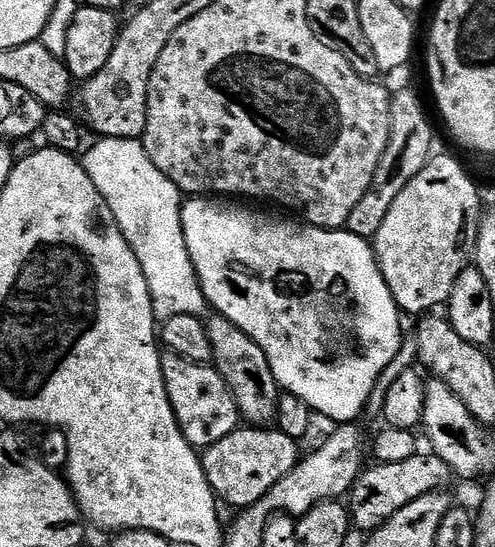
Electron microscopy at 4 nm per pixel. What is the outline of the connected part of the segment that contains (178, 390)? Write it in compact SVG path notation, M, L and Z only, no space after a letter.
M167 354L167 357L164 355L161 361L163 382L175 421L192 448L196 450L208 448L210 444L215 444L240 427L241 417L237 402L214 366L193 364L174 354Z

